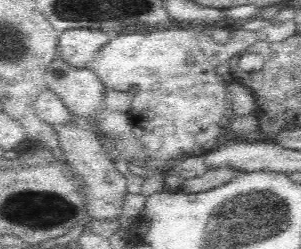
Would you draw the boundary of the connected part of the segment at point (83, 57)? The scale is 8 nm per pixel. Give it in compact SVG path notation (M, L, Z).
M69 28L59 33L58 55L71 68L85 69L91 67L93 56L111 35L90 28Z

